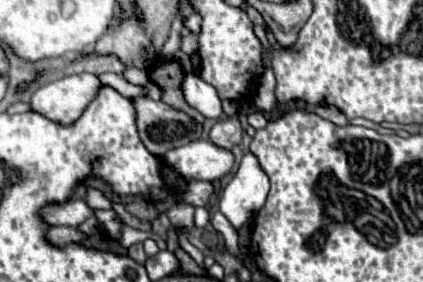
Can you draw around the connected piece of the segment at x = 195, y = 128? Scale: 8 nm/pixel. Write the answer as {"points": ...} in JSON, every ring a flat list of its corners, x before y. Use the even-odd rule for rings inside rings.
{"points":[[137,97,133,105,137,113,139,139,155,157,163,157,173,147,197,141,203,133,199,123,163,101]]}

